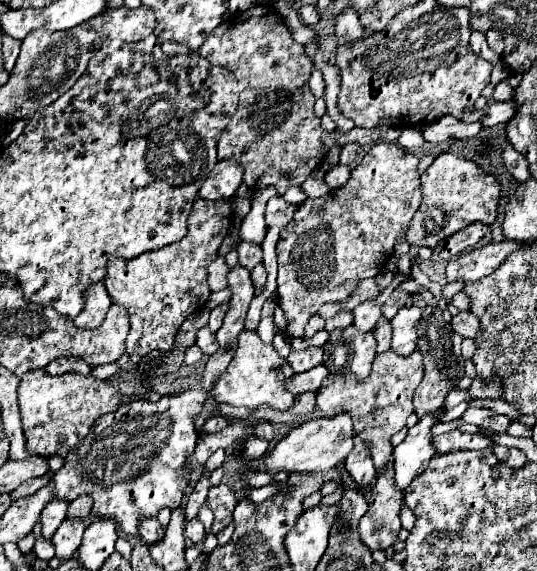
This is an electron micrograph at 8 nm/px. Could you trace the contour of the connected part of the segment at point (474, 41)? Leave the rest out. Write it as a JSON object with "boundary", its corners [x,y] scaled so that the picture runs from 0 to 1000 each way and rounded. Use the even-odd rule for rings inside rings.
{"boundary":[[[881,56],[881,60],[877,60],[877,84],[881,84],[885,95],[892,95],[892,98],[903,102],[903,105],[911,105],[914,112],[926,112],[926,109],[933,105],[929,95],[922,95],[922,91],[911,84],[911,77],[907,77],[907,70],[903,70],[903,60]]]}

